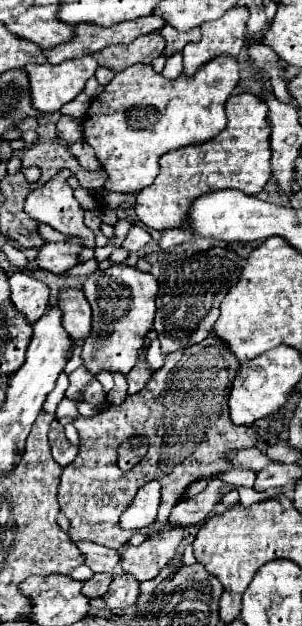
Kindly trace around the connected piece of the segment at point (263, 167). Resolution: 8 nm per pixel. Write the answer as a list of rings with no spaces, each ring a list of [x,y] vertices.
[[[240,93],[244,97],[230,97],[226,101],[226,115],[228,115],[228,125],[226,129],[216,135],[212,141],[204,143],[204,145],[194,145],[194,147],[184,147],[178,151],[170,151],[166,155],[160,157],[160,175],[156,177],[156,181],[148,187],[142,189],[138,193],[136,199],[136,215],[138,219],[148,227],[148,229],[156,229],[156,231],[166,231],[166,229],[176,229],[182,227],[188,221],[188,213],[190,213],[190,205],[202,197],[204,193],[210,191],[220,191],[220,189],[240,189],[242,193],[260,193],[264,189],[264,185],[270,181],[272,177],[272,167],[270,167],[270,127],[266,121],[268,115],[268,105],[252,95],[252,93]]]

